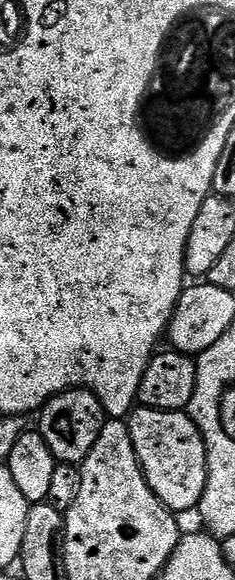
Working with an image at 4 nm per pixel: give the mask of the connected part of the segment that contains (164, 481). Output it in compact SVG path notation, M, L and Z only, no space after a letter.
M138 406L130 413L128 423L144 478L162 504L175 514L197 509L206 489L208 458L206 443L194 419L185 411L165 412Z

